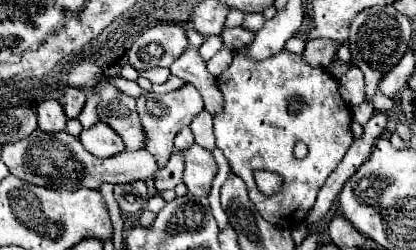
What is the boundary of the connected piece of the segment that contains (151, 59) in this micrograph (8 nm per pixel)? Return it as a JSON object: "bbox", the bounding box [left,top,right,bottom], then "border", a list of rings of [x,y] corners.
{"bbox":[127,24,189,70],"border":[[[159,24],[145,30],[131,46],[127,58],[135,70],[169,68],[189,46],[185,30],[177,24]]]}

